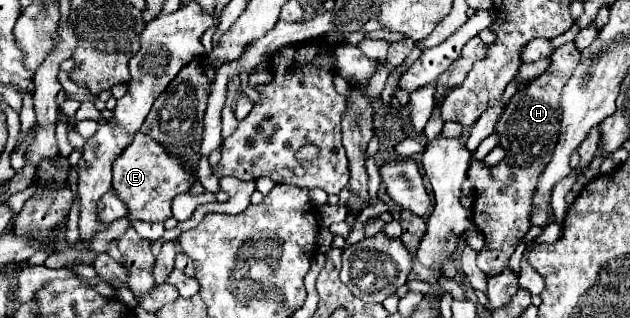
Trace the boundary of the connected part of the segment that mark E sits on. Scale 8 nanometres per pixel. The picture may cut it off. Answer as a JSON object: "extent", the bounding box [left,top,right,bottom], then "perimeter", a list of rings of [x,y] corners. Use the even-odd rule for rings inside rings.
{"extent":[45,132,197,268],"perimeter":[[[141,132],[135,134],[133,144],[127,150],[123,150],[123,154],[115,160],[115,166],[113,166],[113,190],[119,194],[119,198],[123,198],[123,202],[127,202],[129,214],[125,218],[111,222],[111,226],[105,232],[99,232],[89,244],[79,242],[75,248],[69,248],[65,252],[61,250],[57,254],[47,256],[45,266],[47,268],[63,268],[69,262],[77,262],[77,258],[83,254],[83,250],[97,252],[97,254],[107,252],[109,242],[123,236],[123,232],[127,230],[127,226],[133,218],[145,220],[145,222],[165,222],[167,218],[173,216],[171,211],[173,198],[177,194],[187,192],[195,180],[197,180],[197,176],[195,176],[193,168],[185,168],[179,162],[179,158],[167,154],[153,138],[147,138],[147,134],[141,134]]]}

